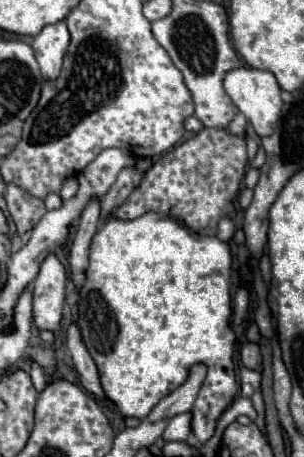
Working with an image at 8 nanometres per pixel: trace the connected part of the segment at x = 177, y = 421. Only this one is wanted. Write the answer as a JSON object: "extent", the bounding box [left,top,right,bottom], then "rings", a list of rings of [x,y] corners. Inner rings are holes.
{"extent":[163,413,191,441],"rings":[[[191,413],[175,415],[163,433],[163,441],[187,441],[189,433],[191,433]]]}

